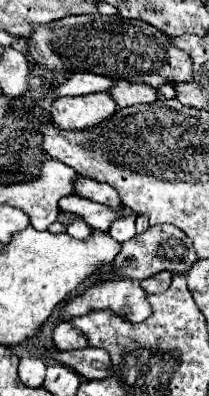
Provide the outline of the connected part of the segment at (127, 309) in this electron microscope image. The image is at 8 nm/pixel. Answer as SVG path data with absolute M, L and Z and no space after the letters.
M116 279L92 285L84 295L62 307L62 313L64 319L70 319L98 309L112 309L132 323L144 321L152 313L152 307L146 303L146 291L138 285L138 281L132 279Z

